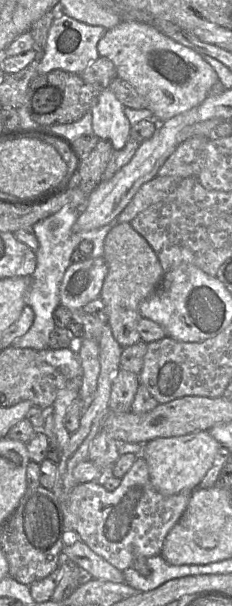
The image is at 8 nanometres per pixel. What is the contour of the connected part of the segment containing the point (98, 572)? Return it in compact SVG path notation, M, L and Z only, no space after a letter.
M72 540L62 550L63 557L75 562L84 574L84 578L124 583L123 571L117 569L104 558L95 553L81 540Z

